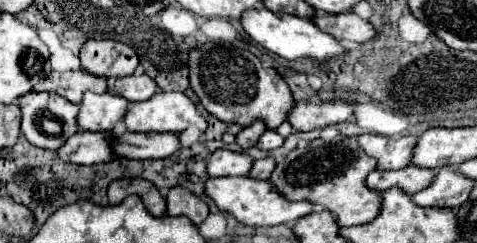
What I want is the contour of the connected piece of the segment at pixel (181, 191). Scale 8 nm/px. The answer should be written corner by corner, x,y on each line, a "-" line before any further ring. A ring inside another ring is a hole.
182,186
170,188
166,202
168,202
168,214
170,216
184,214
196,226
200,226
204,222
204,218
208,216
208,204
202,198
198,198
194,192
190,192
188,188
182,188

